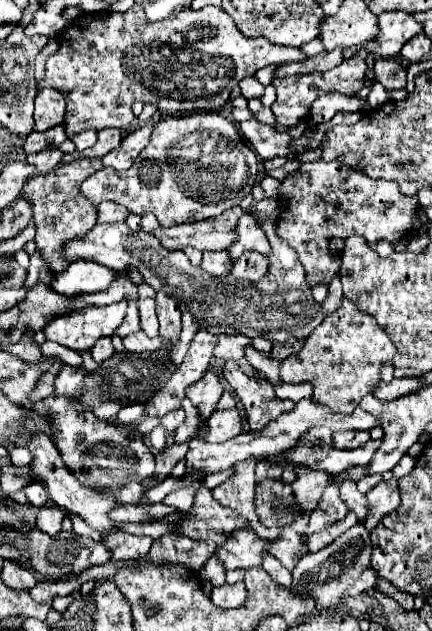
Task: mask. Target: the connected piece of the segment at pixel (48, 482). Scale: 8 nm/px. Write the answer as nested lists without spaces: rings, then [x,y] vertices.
[[[31,434],[29,436],[29,442],[25,444],[25,448],[31,452],[33,456],[33,462],[29,466],[29,470],[33,472],[31,476],[35,476],[41,484],[45,484],[47,492],[49,492],[49,498],[65,508],[65,510],[71,510],[75,514],[79,514],[81,518],[85,518],[87,524],[91,524],[99,534],[109,534],[113,522],[107,518],[107,510],[111,510],[113,506],[117,506],[117,502],[113,500],[113,496],[107,496],[107,494],[101,494],[101,492],[95,492],[91,488],[85,488],[79,480],[75,480],[75,476],[71,476],[71,470],[63,464],[55,444],[51,442],[51,438],[47,434]]]

